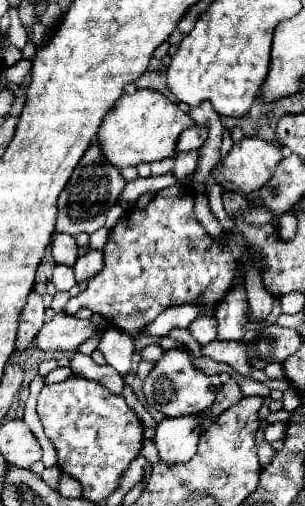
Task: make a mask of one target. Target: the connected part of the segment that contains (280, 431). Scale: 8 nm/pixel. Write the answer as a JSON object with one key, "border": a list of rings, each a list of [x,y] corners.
{"border":[[[272,423],[272,425],[266,427],[264,437],[266,437],[268,443],[272,443],[272,441],[276,441],[276,439],[282,439],[284,433],[286,433],[286,423]]]}

